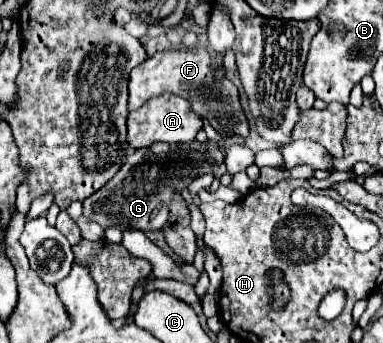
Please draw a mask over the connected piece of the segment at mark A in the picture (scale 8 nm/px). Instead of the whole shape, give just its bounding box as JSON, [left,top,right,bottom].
[128,96,202,148]

